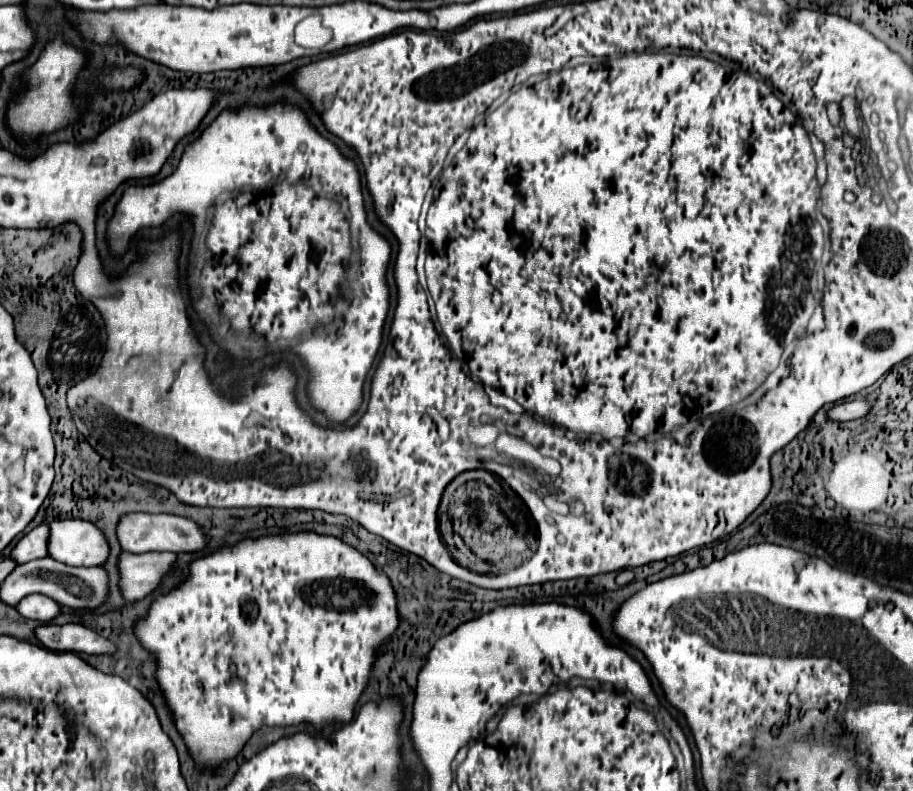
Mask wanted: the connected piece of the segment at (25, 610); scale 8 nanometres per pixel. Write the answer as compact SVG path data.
M28 595L16 605L16 611L26 619L48 623L58 615L60 605L46 595Z

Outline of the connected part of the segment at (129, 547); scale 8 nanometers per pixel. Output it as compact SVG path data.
M128 513L122 515L118 525L116 525L116 537L118 543L124 551L132 553L148 553L148 551L172 551L172 553L192 553L200 551L206 547L206 537L202 529L178 515L168 515L168 513Z

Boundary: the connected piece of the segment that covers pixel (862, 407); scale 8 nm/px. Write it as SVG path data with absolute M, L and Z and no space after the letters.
M854 399L854 401L844 401L834 405L826 415L830 421L850 421L850 419L858 419L864 417L870 411L872 403L864 401L864 399Z

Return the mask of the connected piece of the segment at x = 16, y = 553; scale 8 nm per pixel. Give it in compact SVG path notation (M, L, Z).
M38 525L34 527L30 533L26 533L10 551L10 559L16 561L18 565L28 563L32 559L40 559L46 557L46 541L48 541L48 527L46 525Z

